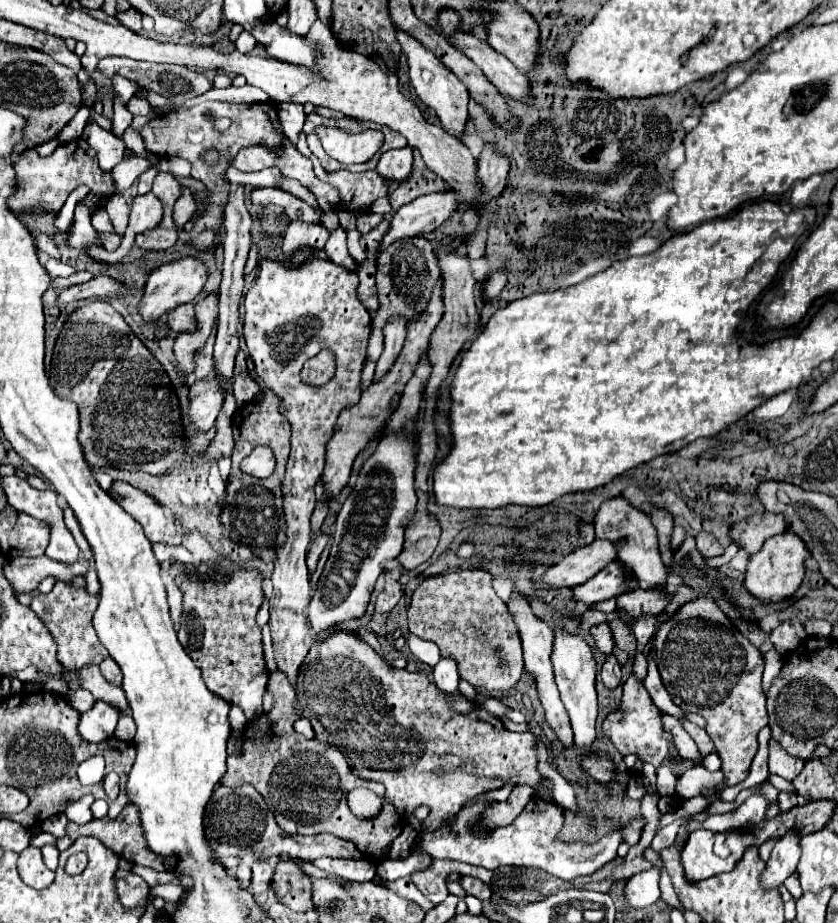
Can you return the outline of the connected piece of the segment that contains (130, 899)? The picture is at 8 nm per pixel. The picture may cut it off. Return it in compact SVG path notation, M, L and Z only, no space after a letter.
M117 869L115 883L117 883L117 893L119 893L119 899L121 899L123 905L127 905L127 907L133 907L133 905L147 907L149 885L139 875L125 871L125 869Z

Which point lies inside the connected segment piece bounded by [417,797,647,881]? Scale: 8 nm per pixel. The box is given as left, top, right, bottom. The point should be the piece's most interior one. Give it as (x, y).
(530, 841)

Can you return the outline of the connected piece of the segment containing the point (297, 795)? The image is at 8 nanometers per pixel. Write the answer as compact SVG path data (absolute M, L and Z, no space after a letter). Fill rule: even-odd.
M271 671L267 691L273 695L273 707L271 711L245 725L241 751L227 757L227 773L221 777L221 785L231 787L251 783L263 795L267 807L275 815L277 825L283 827L285 833L331 833L339 839L351 841L363 855L371 857L373 861L389 859L391 845L401 835L407 821L383 797L381 783L357 777L337 747L321 743L319 739L307 741L293 729L293 723L299 719L299 707L295 691L289 685L285 673ZM359 785L373 789L383 799L383 811L373 821L353 817L347 805L347 791Z

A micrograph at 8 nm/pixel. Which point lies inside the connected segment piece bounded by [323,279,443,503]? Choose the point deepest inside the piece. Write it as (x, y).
(356, 425)

